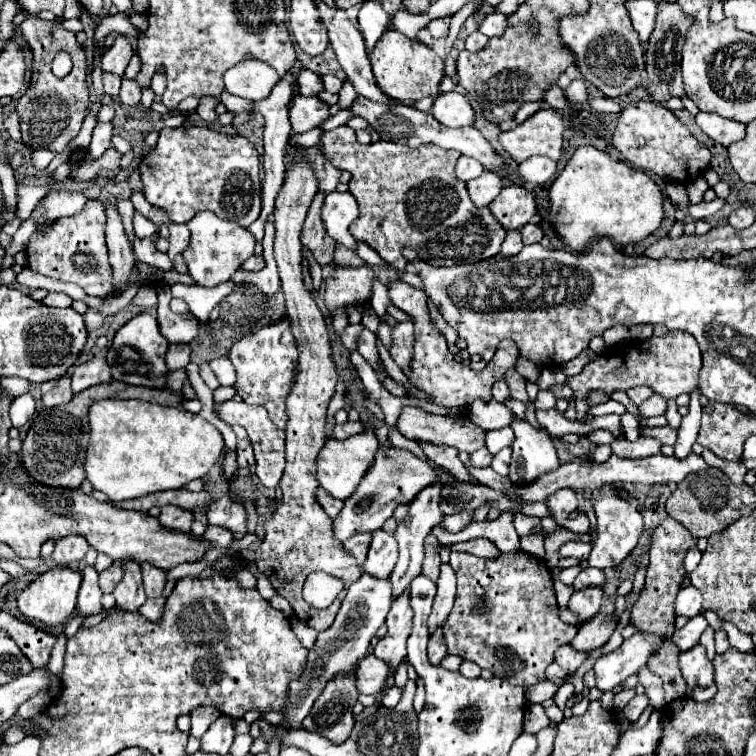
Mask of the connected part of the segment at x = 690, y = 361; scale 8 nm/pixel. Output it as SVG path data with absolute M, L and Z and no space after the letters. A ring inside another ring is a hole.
M669 331L663 337L649 337L643 343L629 343L625 351L603 355L583 367L583 371L575 377L567 377L567 385L575 393L575 407L577 407L577 419L583 421L585 411L589 411L589 405L585 403L585 397L593 389L601 389L607 395L613 391L627 391L637 385L647 385L655 393L663 395L665 399L675 399L681 393L691 393L697 387L701 371L701 351L697 347L697 341L693 335L685 331Z

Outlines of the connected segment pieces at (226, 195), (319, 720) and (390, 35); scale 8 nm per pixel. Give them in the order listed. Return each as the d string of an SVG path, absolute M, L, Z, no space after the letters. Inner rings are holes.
M179 127L161 129L157 149L143 157L141 179L145 185L145 199L151 205L163 207L173 223L187 223L199 211L213 211L217 217L249 227L261 213L261 183L259 183L259 153L255 145L241 135L223 135L207 127Z
M353 675L349 679L333 679L329 687L313 705L309 719L305 719L305 729L313 731L331 743L343 743L353 729L353 703L357 701L359 691L353 687Z
M385 31L383 37L377 41L373 53L369 55L369 61L379 89L391 99L415 103L423 97L439 95L439 83L443 79L443 61L435 55L431 47L419 41L411 41L399 31Z

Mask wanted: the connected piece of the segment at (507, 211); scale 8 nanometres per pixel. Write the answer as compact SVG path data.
M507 185L489 205L489 211L499 221L499 225L509 231L527 225L535 217L537 205L531 191L521 185Z

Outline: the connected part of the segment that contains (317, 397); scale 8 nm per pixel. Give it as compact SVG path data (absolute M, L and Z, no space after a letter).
M295 163L293 171L287 171L287 179L281 187L281 195L275 203L275 261L283 285L283 293L287 299L287 319L291 323L291 331L297 341L299 349L299 363L297 363L297 379L287 395L287 465L281 477L281 501L277 503L277 511L265 521L265 539L255 551L255 565L257 569L269 577L277 595L283 595L295 615L313 627L315 631L325 631L331 627L337 609L343 601L343 595L327 609L315 609L301 597L303 581L309 573L325 571L345 581L345 589L361 577L361 567L357 565L355 557L349 555L343 543L337 541L333 535L333 521L325 515L323 507L317 503L317 477L315 477L315 459L317 453L327 443L327 407L335 393L337 385L337 371L331 359L331 345L327 337L325 317L321 315L313 295L303 285L303 253L301 253L301 229L307 217L307 209L317 193L317 181L313 179L313 171L305 167L305 163Z

